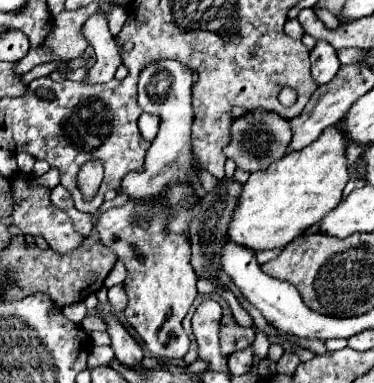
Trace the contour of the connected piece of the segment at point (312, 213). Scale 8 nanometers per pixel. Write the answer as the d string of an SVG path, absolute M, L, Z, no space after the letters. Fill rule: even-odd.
M330 126L300 152L290 152L264 172L252 172L242 186L238 204L228 222L228 238L252 252L276 250L290 244L340 202L342 190L350 180L344 150L344 136L336 126Z

